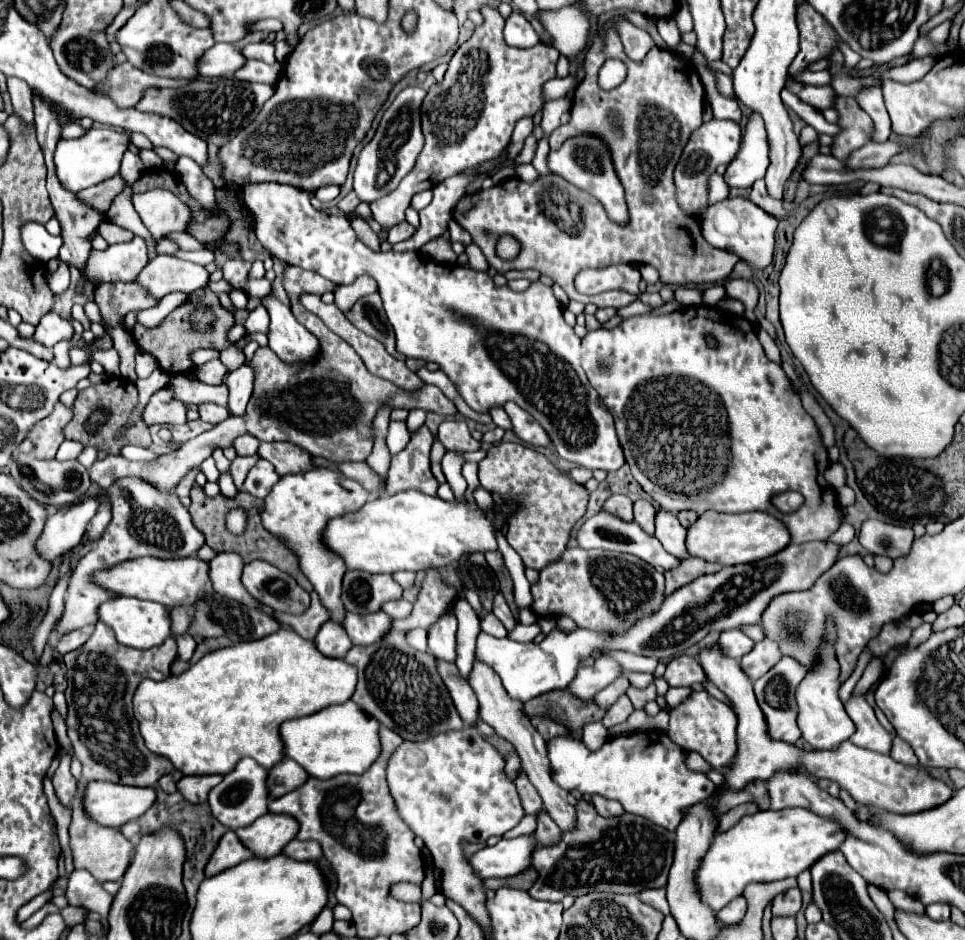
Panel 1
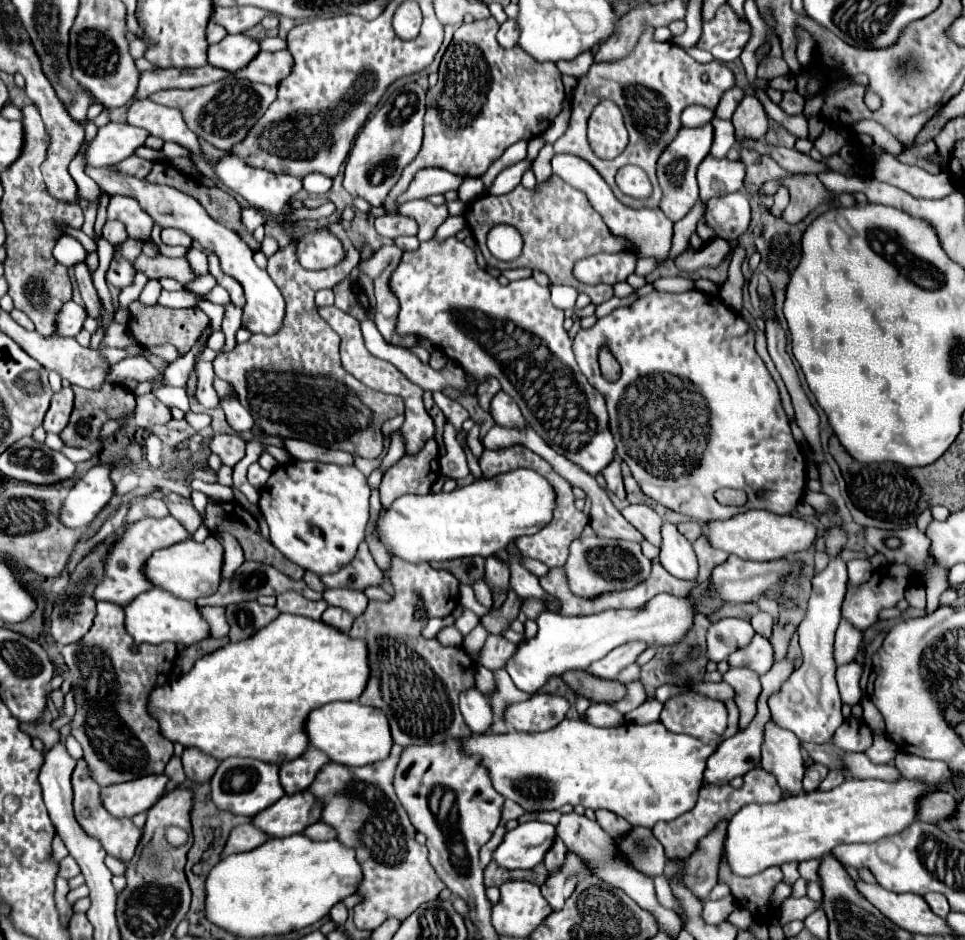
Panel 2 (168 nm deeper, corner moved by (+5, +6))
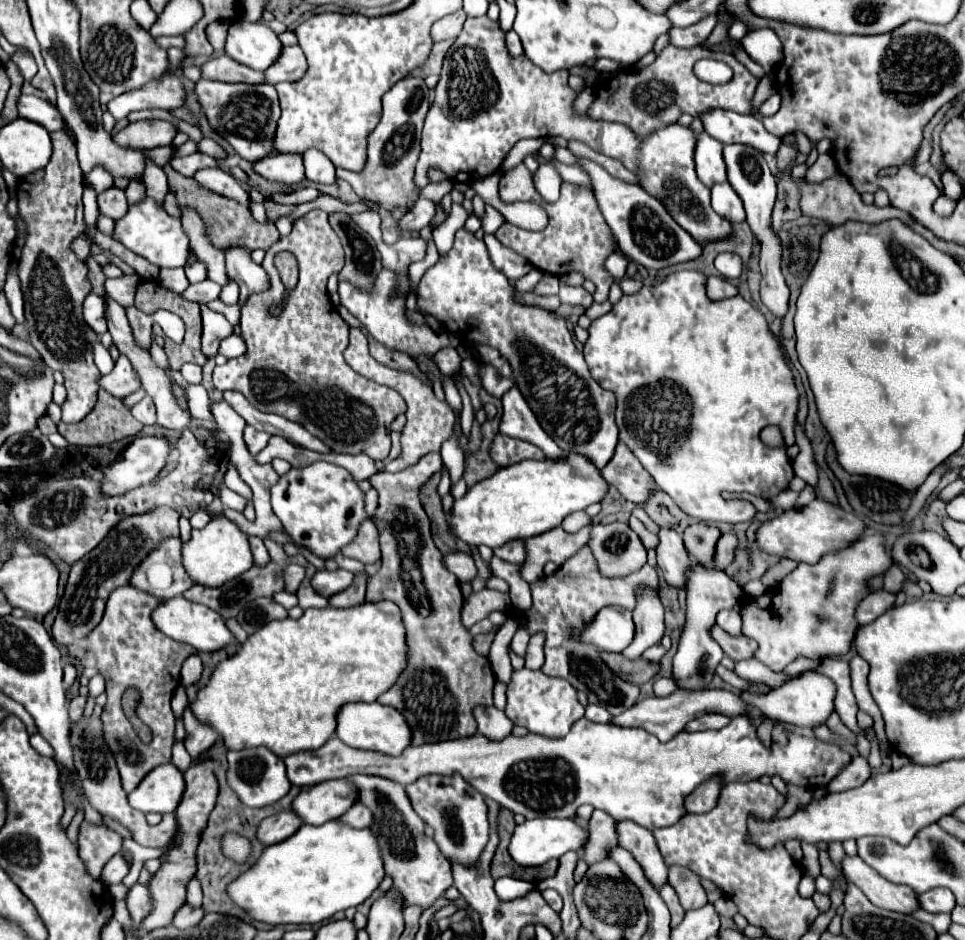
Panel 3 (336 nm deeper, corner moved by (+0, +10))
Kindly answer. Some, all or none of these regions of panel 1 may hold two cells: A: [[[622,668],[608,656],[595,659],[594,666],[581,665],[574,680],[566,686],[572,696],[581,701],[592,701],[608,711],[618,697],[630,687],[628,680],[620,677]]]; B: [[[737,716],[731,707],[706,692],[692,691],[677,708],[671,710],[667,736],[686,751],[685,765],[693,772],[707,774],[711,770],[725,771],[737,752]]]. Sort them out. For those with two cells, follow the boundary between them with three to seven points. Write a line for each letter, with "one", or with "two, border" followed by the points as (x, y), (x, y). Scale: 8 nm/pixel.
A: two, border (619, 677), (603, 687), (592, 700)
B: two, border (686, 751), (693, 749), (712, 769)

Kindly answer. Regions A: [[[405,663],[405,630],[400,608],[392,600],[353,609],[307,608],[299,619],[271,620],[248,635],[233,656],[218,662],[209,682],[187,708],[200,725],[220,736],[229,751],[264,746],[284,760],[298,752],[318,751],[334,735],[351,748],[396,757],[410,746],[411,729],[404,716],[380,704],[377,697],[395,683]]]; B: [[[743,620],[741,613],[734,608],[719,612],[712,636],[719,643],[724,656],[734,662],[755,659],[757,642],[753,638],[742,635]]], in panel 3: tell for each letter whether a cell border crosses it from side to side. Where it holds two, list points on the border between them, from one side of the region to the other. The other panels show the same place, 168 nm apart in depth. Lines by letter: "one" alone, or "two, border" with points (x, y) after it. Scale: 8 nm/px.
A: two, border (376, 701), (349, 701), (345, 703), (334, 715), (334, 734)
B: two, border (716, 625), (732, 636), (741, 635)

